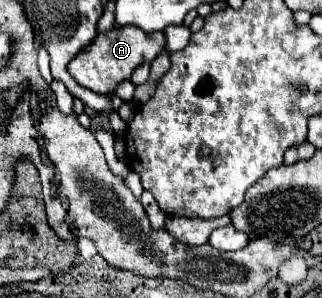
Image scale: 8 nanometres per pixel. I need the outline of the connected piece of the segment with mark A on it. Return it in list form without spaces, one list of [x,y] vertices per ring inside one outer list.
[[[124,25],[124,27],[114,27],[106,33],[98,33],[96,39],[76,55],[68,63],[70,75],[86,89],[92,89],[96,93],[112,93],[116,91],[118,83],[124,79],[130,79],[134,69],[142,65],[144,61],[152,61],[158,53],[164,51],[164,33],[162,31],[140,31],[140,27]]]

